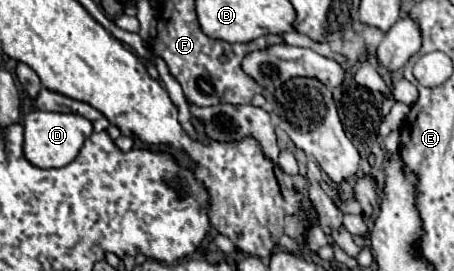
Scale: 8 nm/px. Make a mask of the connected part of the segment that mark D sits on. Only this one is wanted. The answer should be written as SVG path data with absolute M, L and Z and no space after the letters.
M36 109L24 117L24 155L32 165L40 169L64 167L76 159L82 143L90 137L90 133L92 133L92 123L80 115Z

